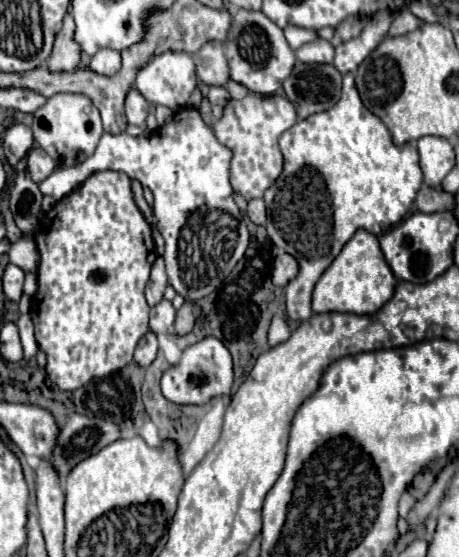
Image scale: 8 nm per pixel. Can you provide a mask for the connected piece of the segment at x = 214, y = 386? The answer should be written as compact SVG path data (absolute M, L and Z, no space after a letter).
M204 336L192 346L186 346L178 364L170 366L160 380L162 394L174 404L206 404L214 396L228 396L232 390L232 356L228 348L214 336Z

